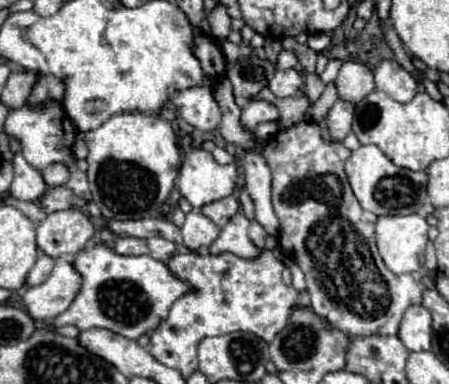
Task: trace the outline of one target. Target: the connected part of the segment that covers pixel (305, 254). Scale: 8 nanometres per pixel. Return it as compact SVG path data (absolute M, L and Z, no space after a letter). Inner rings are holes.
M302 120L292 128L276 132L262 148L262 156L272 170L272 204L276 216L280 218L278 240L282 250L300 266L306 276L308 294L312 296L312 310L326 318L334 328L354 336L380 334L380 328L382 336L396 334L406 308L422 302L424 288L410 274L404 274L402 282L388 282L378 272L368 244L374 236L376 216L362 210L344 174L344 162L350 156L350 150L340 140L324 142L318 124ZM324 174L330 174L330 180L312 180Z

